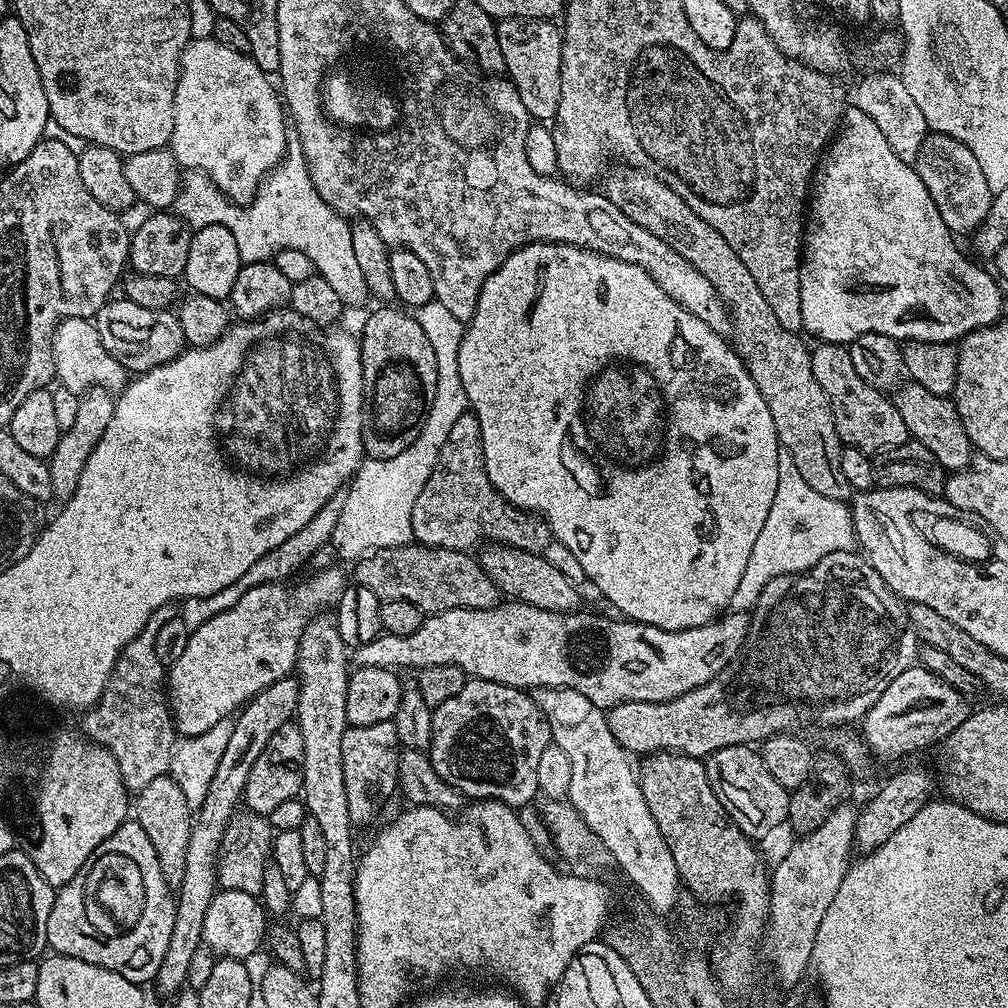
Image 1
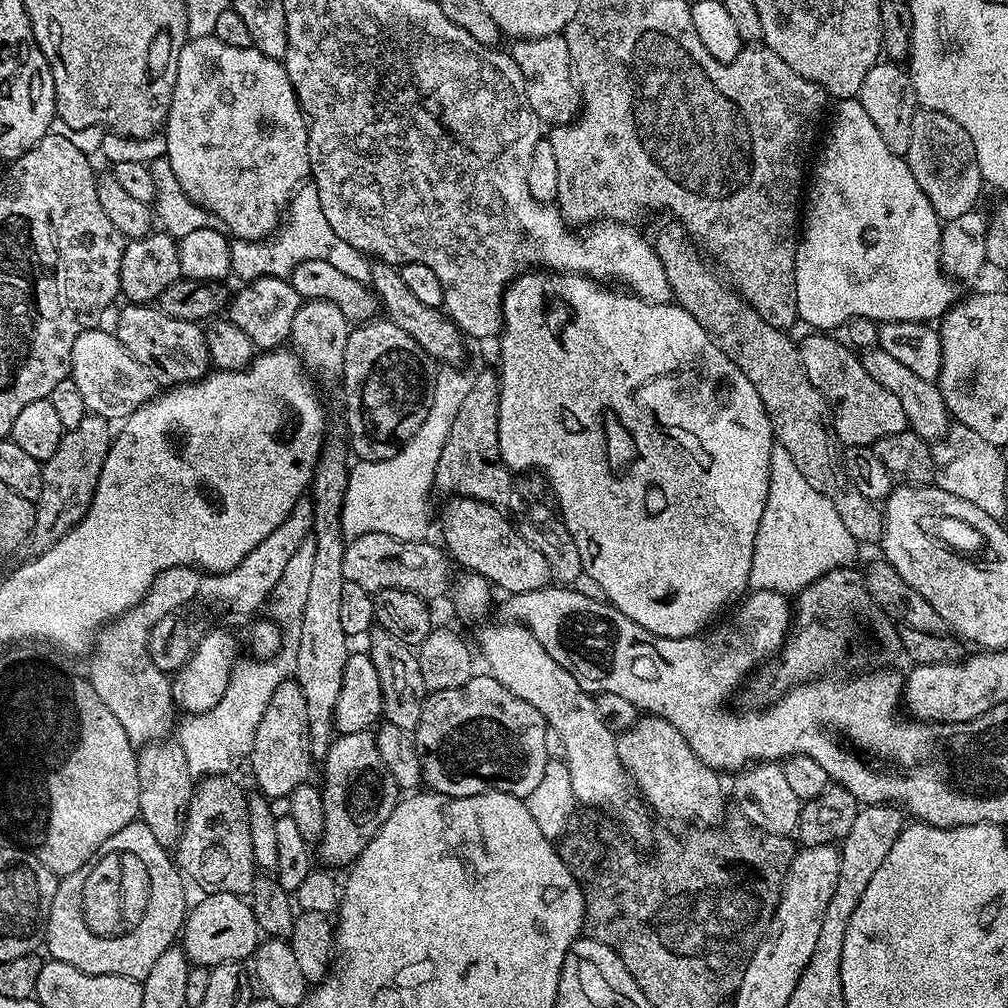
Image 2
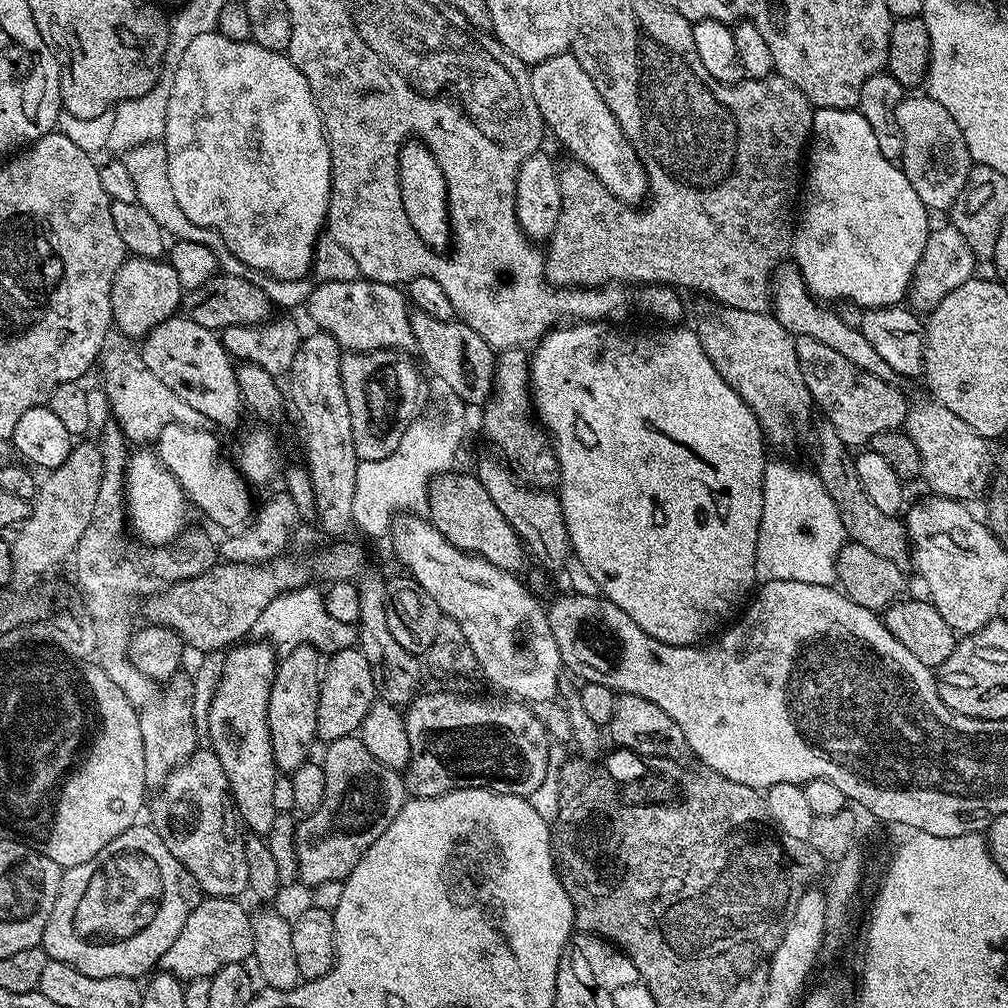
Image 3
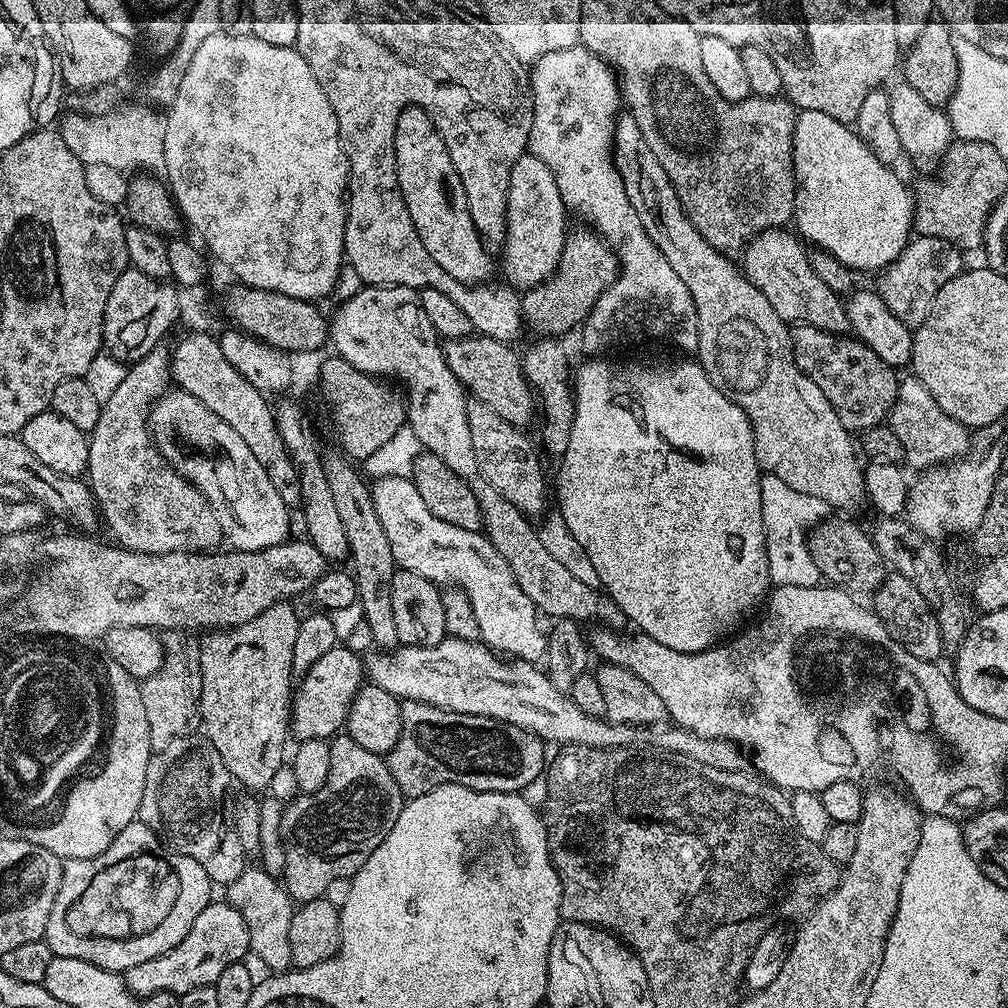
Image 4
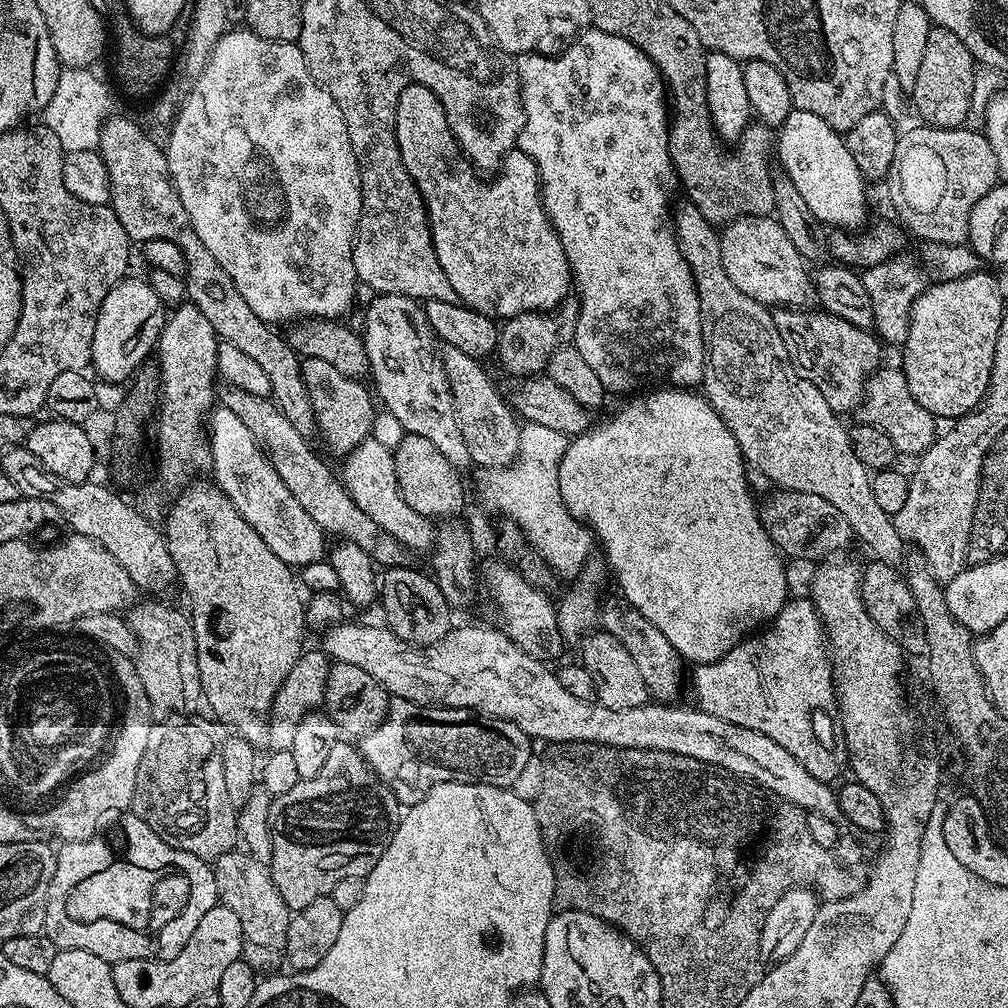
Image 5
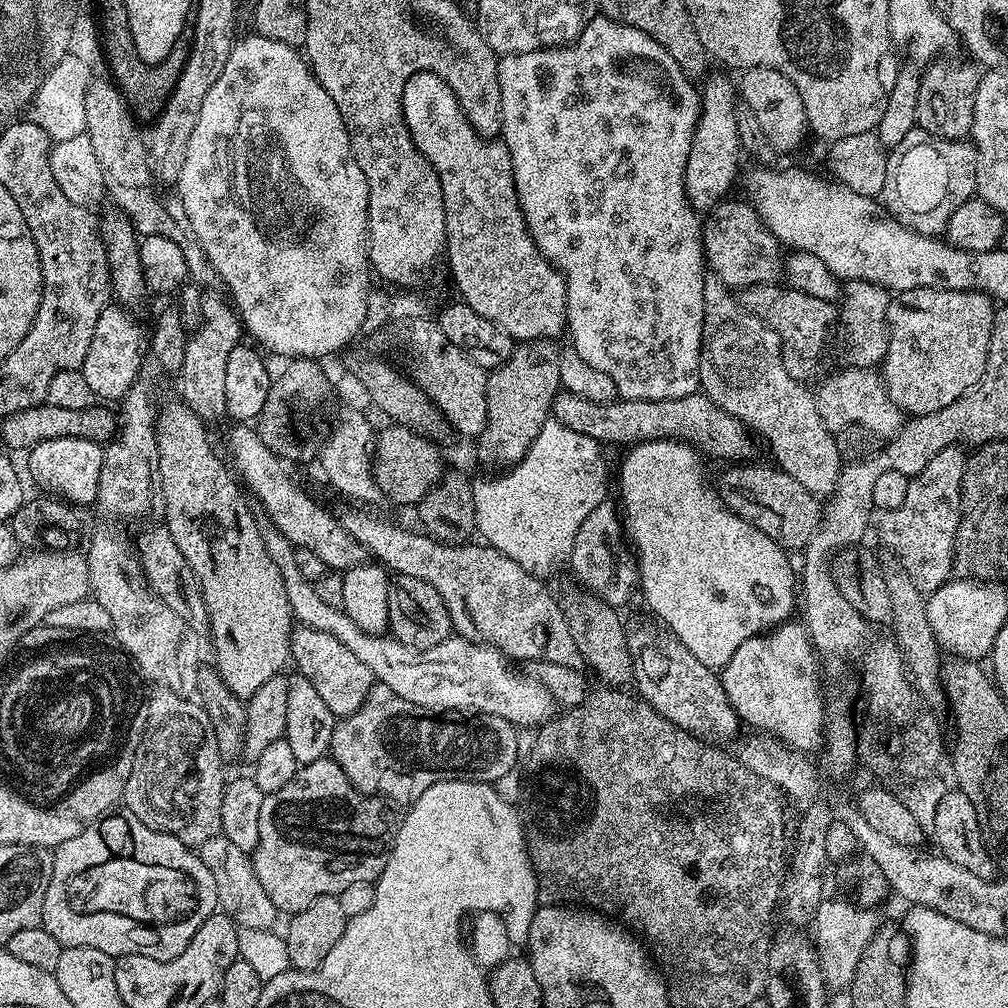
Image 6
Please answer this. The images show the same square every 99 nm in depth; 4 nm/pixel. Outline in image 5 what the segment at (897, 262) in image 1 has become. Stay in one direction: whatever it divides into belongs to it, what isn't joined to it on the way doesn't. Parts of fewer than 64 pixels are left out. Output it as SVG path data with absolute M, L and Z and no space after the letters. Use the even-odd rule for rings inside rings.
M797 108L792 109L778 128L774 150L779 167L781 164L782 172L794 182L811 213L825 225L833 224L831 227L836 230L863 229L868 216L869 185L854 162L854 154L850 154L847 139L822 122L818 114Z

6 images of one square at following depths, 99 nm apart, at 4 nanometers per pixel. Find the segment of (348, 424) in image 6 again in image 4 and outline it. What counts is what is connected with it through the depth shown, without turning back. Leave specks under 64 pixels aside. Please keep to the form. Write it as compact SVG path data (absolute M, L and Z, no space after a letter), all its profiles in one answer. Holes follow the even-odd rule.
M381 476L371 485L370 491L378 522L382 522L382 530L386 530L386 538L390 542L397 569L422 574L422 578L437 586L451 586L464 591L466 598L470 598L470 606L474 606L474 618L478 620L480 631L479 639L493 652L525 662L539 661L539 656L541 659L545 655L546 632L544 628L540 629L541 617L534 602L530 602L530 598L522 594L522 586L518 586L510 566L506 566L506 558L502 558L502 554L494 550L483 531L462 530L462 526L450 526L450 522L434 518L426 502L422 502L422 494L418 494L408 476Z

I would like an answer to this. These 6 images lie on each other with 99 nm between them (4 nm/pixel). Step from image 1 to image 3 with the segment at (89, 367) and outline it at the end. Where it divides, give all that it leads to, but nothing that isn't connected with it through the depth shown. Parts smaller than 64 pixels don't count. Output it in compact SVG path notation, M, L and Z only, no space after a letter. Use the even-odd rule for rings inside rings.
M105 355L100 362L102 366L102 380L104 382L104 392L110 404L110 408L118 420L117 425L128 439L132 435L132 414L142 414L142 406L154 406L156 404L166 404L164 410L168 414L174 414L174 426L177 430L165 430L158 441L158 455L164 467L175 477L176 481L184 487L184 491L191 503L196 504L217 524L220 528L232 528L230 530L240 530L249 523L253 515L252 496L249 485L243 475L234 473L228 469L228 464L220 460L218 454L220 448L216 444L206 446L195 444L196 434L206 427L206 421L198 410L192 406L187 406L186 402L174 402L174 392L168 386L163 385L154 374L150 373L139 363L132 363L126 358Z

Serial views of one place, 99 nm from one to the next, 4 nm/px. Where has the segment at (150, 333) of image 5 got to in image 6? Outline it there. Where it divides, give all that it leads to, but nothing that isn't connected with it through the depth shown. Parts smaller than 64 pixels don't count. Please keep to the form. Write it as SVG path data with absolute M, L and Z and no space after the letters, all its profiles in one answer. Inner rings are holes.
M109 306L98 314L98 326L94 326L94 338L90 338L90 350L86 350L86 358L82 371L89 384L93 397L104 400L119 401L130 390L140 372L142 363L142 340L136 324L127 316L120 306Z

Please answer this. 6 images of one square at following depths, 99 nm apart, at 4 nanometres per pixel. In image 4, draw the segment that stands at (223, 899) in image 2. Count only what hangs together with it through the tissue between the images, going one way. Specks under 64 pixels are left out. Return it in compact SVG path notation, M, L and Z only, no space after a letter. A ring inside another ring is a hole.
M213 902L194 918L194 926L190 926L190 934L174 946L166 954L158 958L150 958L150 962L138 962L138 966L130 966L123 972L124 981L129 990L138 998L153 996L159 992L175 992L194 990L198 986L215 984L218 974L226 970L226 966L241 963L249 955L248 931L246 922L238 910L234 910L227 902Z

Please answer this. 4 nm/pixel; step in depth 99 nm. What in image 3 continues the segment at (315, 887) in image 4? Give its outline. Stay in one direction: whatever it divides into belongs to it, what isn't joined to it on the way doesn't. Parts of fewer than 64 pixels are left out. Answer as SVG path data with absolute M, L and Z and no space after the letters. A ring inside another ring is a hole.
M359 735L343 736L327 745L322 759L326 774L326 790L322 806L307 813L296 826L296 853L298 854L298 880L302 885L315 886L322 882L345 881L354 870L354 866L366 854L366 850L384 833L386 826L394 822L400 807L406 799L406 785L401 773L394 768L382 766L370 750L360 741Z

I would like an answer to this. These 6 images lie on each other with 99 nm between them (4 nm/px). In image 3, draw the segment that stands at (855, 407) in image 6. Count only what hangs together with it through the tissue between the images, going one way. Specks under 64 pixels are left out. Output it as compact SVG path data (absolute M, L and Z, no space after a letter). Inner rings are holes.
M925 398L921 404L913 403L904 419L903 431L918 446L922 458L920 476L938 496L948 496L961 502L971 501L971 496L983 493L990 484L990 473L994 468L994 456L988 453L989 441L979 436L973 428L966 426L954 410L946 410L937 400Z

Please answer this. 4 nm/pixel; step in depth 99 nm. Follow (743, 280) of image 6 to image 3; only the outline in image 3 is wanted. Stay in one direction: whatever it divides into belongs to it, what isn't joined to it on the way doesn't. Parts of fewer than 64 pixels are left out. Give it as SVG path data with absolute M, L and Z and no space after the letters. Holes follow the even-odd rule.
M785 262L776 269L772 278L772 304L776 320L793 338L797 336L818 338L818 342L830 346L830 350L838 350L842 358L850 358L854 366L883 380L895 381L897 379L896 372L890 370L890 366L886 366L886 361L874 351L874 346L870 346L870 342L866 342L859 328L846 326L846 322L842 322L839 311L835 307L818 302L816 297L809 292L800 269L795 263Z

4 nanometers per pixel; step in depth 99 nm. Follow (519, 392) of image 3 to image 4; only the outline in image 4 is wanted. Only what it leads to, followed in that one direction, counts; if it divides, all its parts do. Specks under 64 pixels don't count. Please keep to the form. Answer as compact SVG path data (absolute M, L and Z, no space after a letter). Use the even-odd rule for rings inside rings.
M536 338L533 344L522 352L523 376L528 381L539 407L544 407L544 448L543 451L563 457L569 446L570 426L572 425L572 405L574 403L574 388L570 383L570 368L568 372L568 352L556 338Z

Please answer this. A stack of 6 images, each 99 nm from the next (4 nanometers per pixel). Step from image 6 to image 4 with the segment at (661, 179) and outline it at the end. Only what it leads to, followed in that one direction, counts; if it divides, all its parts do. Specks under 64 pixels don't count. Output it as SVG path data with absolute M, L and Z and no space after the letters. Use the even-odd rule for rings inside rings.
M577 46L575 48L567 48L566 50L554 50L550 54L538 58L530 68L530 83L532 86L532 101L534 102L534 118L532 119L532 129L530 130L530 138L528 139L528 152L531 153L531 155L542 158L542 162L546 162L546 166L550 166L554 178L558 182L558 194L562 194L562 202L564 203L565 209L567 209L571 215L573 212L574 215L581 216L581 218L584 219L581 221L583 221L585 225L591 226L604 237L607 247L615 252L619 264L618 275L615 282L599 296L598 302L595 303L591 310L591 314L587 316L581 325L582 346L588 352L586 354L596 356L605 353L602 351L612 346L624 346L642 339L643 336L653 336L656 340L677 340L677 342L680 343L681 350L684 351L681 353L695 353L696 347L698 346L698 314L694 310L694 298L690 294L690 290L686 290L686 282L682 282L682 278L678 278L678 270L674 270L674 266L670 266L670 262L666 262L662 250L658 250L658 246L654 246L654 242L646 234L646 230L642 226L642 222L638 218L634 206L630 206L630 198L626 198L624 183L616 169L616 161L614 159L614 133L618 113L621 111L619 108L622 108L620 85L616 73L608 67L605 60L595 56L590 49Z

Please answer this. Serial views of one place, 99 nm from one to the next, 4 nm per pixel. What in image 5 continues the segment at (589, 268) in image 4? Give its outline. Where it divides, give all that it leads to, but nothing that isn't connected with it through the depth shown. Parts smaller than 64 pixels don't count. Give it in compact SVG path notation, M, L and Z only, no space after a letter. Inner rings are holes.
M576 298L563 300L550 312L527 312L503 321L500 328L500 341L496 343L496 352L500 364L516 378L535 377L548 367L548 359L559 350L567 348L575 338L575 326L578 325L580 302Z

